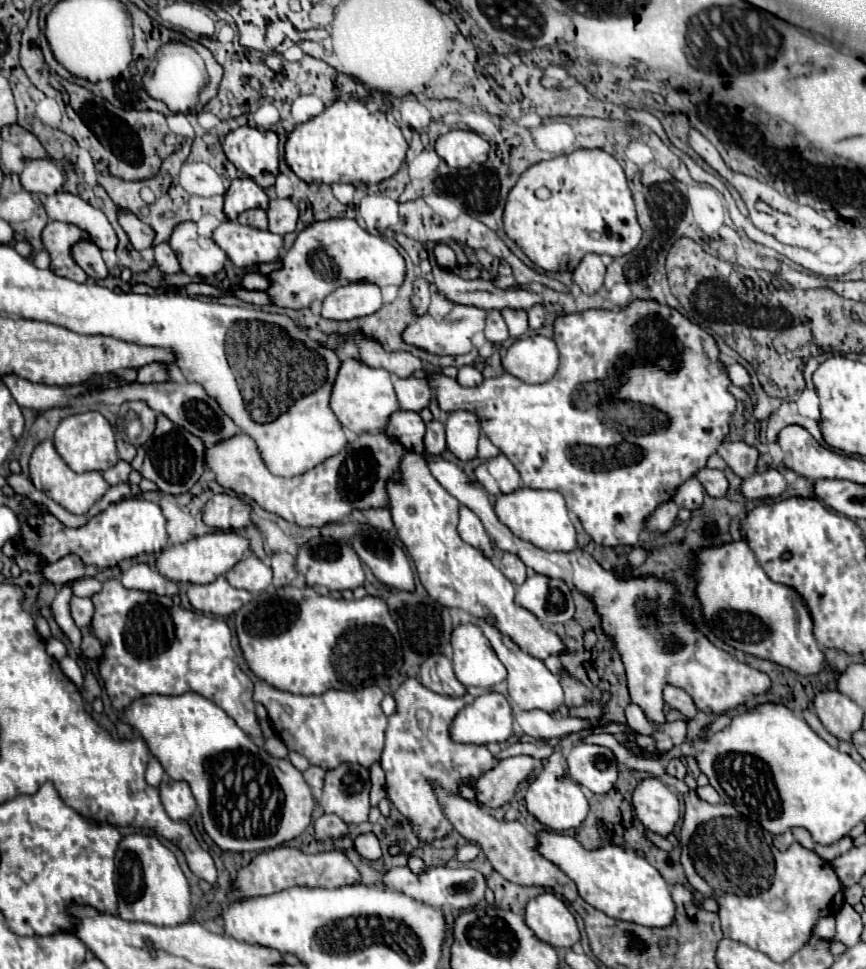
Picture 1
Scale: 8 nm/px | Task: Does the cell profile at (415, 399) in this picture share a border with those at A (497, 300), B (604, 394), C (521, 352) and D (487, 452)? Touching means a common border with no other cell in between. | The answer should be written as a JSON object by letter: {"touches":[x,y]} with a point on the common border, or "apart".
{"A":"apart","B":{"touches":[430,384]},"C":"apart","D":"apart"}

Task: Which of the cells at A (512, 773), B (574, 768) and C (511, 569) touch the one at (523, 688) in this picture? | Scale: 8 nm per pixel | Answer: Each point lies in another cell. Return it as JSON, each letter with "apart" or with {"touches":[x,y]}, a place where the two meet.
{"A":"apart","B":"apart","C":"apart"}

